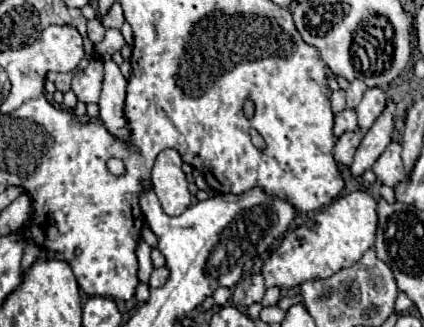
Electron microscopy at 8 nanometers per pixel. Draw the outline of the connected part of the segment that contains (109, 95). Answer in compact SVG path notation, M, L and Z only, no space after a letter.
M110 59L104 61L104 85L100 95L100 119L104 125L116 133L124 135L124 97L126 97L126 79L120 73L120 67Z

